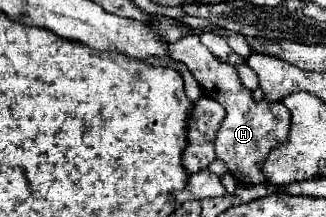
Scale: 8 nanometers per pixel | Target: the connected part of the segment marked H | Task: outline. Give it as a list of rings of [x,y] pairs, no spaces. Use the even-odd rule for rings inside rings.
[[[188,35],[188,37],[172,43],[170,57],[188,65],[188,69],[194,73],[194,77],[202,85],[204,93],[208,97],[216,99],[226,109],[226,119],[224,119],[224,123],[218,131],[218,139],[216,139],[218,159],[226,163],[228,171],[236,177],[238,183],[242,183],[242,185],[266,183],[266,175],[262,173],[264,161],[274,147],[278,147],[280,143],[286,141],[288,129],[290,129],[290,111],[284,107],[284,103],[282,101],[270,103],[266,99],[254,101],[252,91],[242,85],[236,67],[220,61],[206,45],[200,43],[200,39],[196,35]],[[192,55],[194,55],[194,65],[188,65]]]

